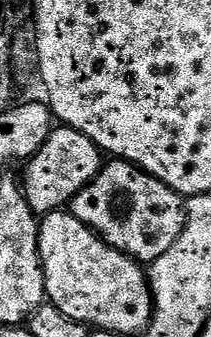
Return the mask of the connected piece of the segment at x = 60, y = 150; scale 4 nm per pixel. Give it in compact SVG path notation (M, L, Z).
M58 125L49 133L47 144L43 144L40 152L24 163L23 189L33 213L44 216L53 210L68 207L74 196L95 180L102 165L103 152L90 138L75 128Z

